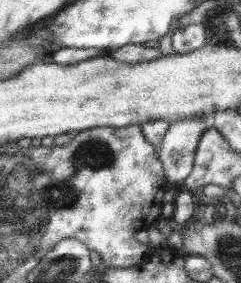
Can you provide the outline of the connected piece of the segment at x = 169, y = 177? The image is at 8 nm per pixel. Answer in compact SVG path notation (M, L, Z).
M191 117L170 122L156 149L164 179L172 184L183 180L193 166L197 143L206 129L205 118Z

